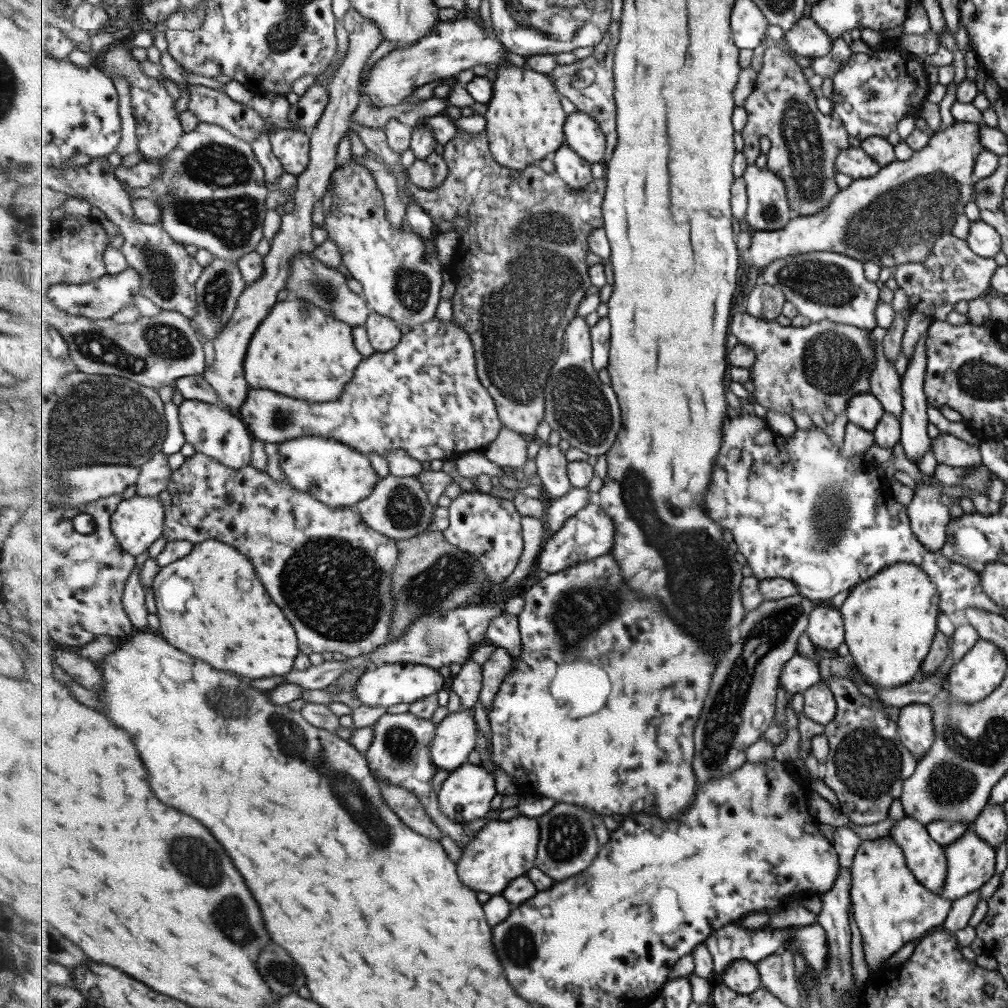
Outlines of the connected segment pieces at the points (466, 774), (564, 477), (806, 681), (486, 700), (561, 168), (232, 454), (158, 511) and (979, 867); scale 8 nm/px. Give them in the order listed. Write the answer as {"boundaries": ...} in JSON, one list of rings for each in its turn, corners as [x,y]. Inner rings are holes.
{"boundaries":[[[[465,762],[459,768],[451,772],[444,780],[438,793],[441,810],[454,821],[460,823],[473,822],[483,818],[491,809],[491,802],[497,796],[498,784],[495,776],[481,765]]],[[[542,444],[538,455],[535,458],[538,466],[538,475],[543,482],[543,489],[555,499],[567,496],[573,485],[568,475],[567,458],[559,446]]],[[[797,653],[783,669],[780,684],[786,692],[802,693],[812,684],[820,681],[816,658]]],[[[498,647],[498,650],[491,655],[491,658],[483,666],[484,685],[480,700],[484,704],[484,710],[489,713],[495,699],[497,699],[497,692],[501,690],[503,681],[508,678],[508,674],[512,671],[514,658],[507,649]]],[[[567,143],[553,153],[552,159],[556,173],[572,188],[584,189],[594,179],[591,177],[591,163]]],[[[185,399],[179,406],[179,415],[186,442],[193,446],[196,453],[211,456],[211,459],[221,461],[235,470],[252,464],[255,438],[238,413],[227,411],[221,404]]],[[[135,495],[123,499],[115,511],[112,527],[123,550],[136,557],[163,538],[165,524],[166,507],[161,497]]],[[[967,829],[957,840],[944,846],[943,852],[946,858],[946,877],[937,898],[951,902],[959,900],[968,892],[977,891],[994,874],[995,850],[990,847],[990,844],[981,840],[973,829]]]]}

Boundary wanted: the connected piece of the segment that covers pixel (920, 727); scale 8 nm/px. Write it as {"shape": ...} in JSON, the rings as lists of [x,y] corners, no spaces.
{"shape":[[[907,704],[899,709],[896,731],[900,743],[918,759],[934,740],[929,706]]]}

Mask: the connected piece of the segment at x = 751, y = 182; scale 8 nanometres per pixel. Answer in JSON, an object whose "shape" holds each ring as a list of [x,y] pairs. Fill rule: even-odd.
{"shape":[[[748,164],[743,177],[748,186],[746,228],[751,231],[781,230],[793,219],[788,190],[782,176],[768,166]]]}

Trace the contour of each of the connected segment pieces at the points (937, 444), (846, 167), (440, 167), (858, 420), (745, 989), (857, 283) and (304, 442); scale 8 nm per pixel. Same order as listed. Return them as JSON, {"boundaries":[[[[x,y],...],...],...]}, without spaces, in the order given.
{"boundaries":[[[[939,432],[936,438],[931,439],[930,450],[937,464],[963,468],[983,466],[977,447],[969,446],[948,433]]],[[[847,147],[839,152],[835,160],[836,172],[845,174],[852,180],[873,176],[880,168],[860,147]]],[[[429,154],[425,159],[417,159],[407,168],[407,177],[410,183],[415,184],[419,190],[437,188],[448,175],[448,166],[443,155]]],[[[869,391],[855,395],[848,401],[845,408],[847,421],[853,422],[855,426],[867,432],[875,429],[883,413],[882,404]]],[[[739,960],[737,963],[731,964],[726,974],[720,978],[720,982],[735,989],[735,992],[748,995],[758,991],[762,987],[763,980],[758,964]]],[[[806,252],[797,256],[774,260],[759,272],[757,283],[763,282],[780,288],[810,322],[833,320],[839,324],[855,325],[870,331],[876,327],[873,309],[878,301],[878,289],[874,282],[863,277],[861,261],[836,252]]],[[[303,436],[278,444],[278,464],[293,486],[307,492],[331,508],[353,507],[373,494],[379,476],[365,453],[323,436]]]]}

